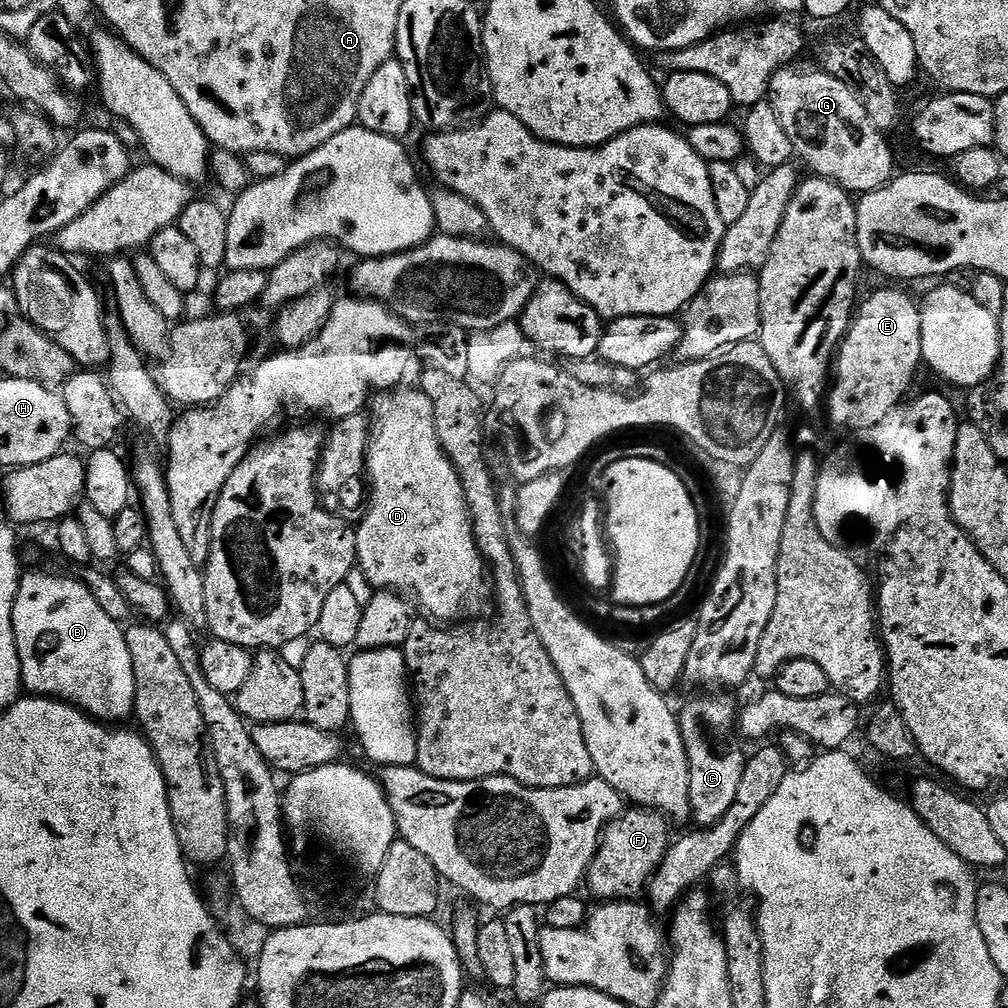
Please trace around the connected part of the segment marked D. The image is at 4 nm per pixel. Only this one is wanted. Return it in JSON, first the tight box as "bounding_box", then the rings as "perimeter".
{"bounding_box":[356,386,490,626],"perimeter":[[[404,386],[399,390],[392,390],[387,394],[377,395],[371,401],[366,476],[370,481],[370,503],[367,505],[367,508],[369,508],[368,513],[364,516],[364,521],[358,524],[356,528],[356,562],[359,571],[364,571],[365,578],[373,584],[373,589],[387,590],[397,594],[409,594],[408,592],[413,592],[416,595],[417,602],[420,603],[421,610],[429,612],[429,614],[424,614],[427,614],[433,621],[439,622],[444,626],[455,625],[457,622],[463,621],[460,620],[463,616],[468,615],[470,612],[478,611],[484,604],[484,598],[487,594],[489,597],[490,594],[490,584],[486,579],[486,565],[472,533],[472,519],[468,516],[468,504],[464,501],[462,482],[458,478],[458,474],[454,470],[450,458],[440,448],[438,432],[434,430],[434,406],[430,406],[430,398],[426,398],[424,392],[412,386]]]}

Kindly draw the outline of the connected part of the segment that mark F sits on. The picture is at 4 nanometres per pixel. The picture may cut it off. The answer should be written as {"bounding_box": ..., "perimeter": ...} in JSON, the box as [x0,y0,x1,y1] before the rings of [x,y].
{"bounding_box":[586,806,674,902],"perimeter":[[[632,806],[617,820],[605,824],[600,845],[588,867],[586,888],[600,902],[632,902],[645,895],[652,876],[658,870],[674,833],[668,829],[669,817],[652,808]]]}

